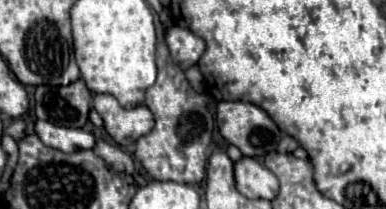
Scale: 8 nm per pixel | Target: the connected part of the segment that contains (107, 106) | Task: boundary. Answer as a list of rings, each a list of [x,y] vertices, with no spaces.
[[[96,94],[94,110],[102,116],[106,132],[122,148],[134,144],[136,138],[148,134],[154,126],[154,116],[146,106],[122,108],[118,100],[110,94]]]

